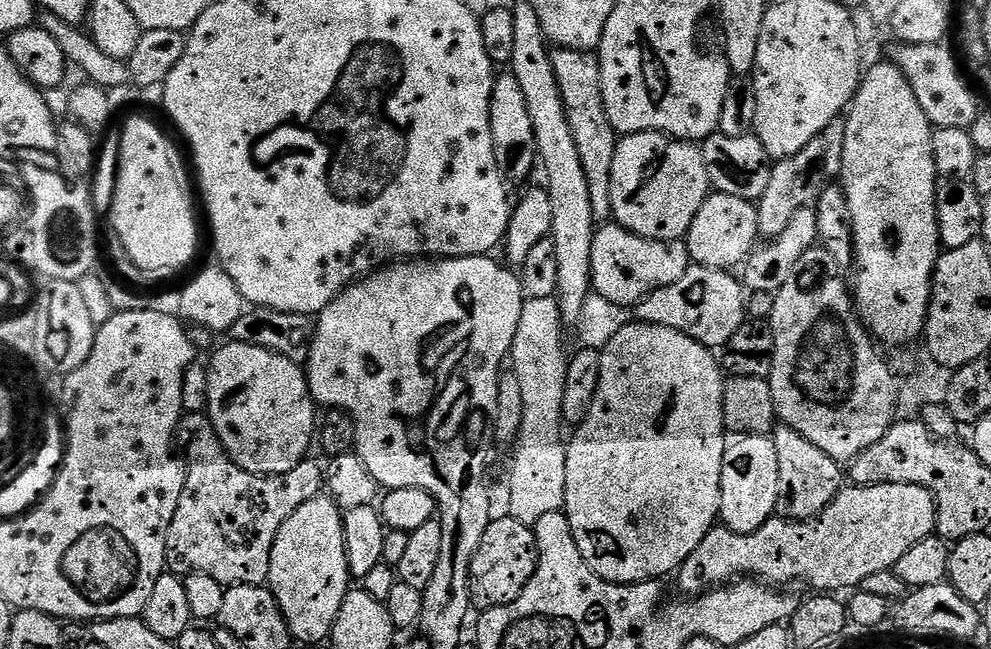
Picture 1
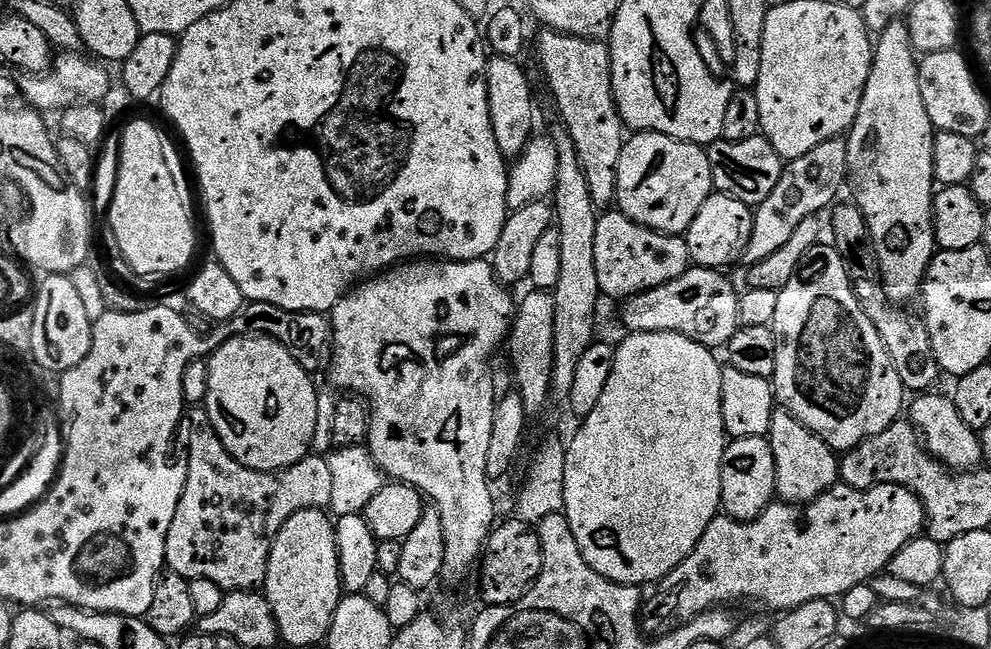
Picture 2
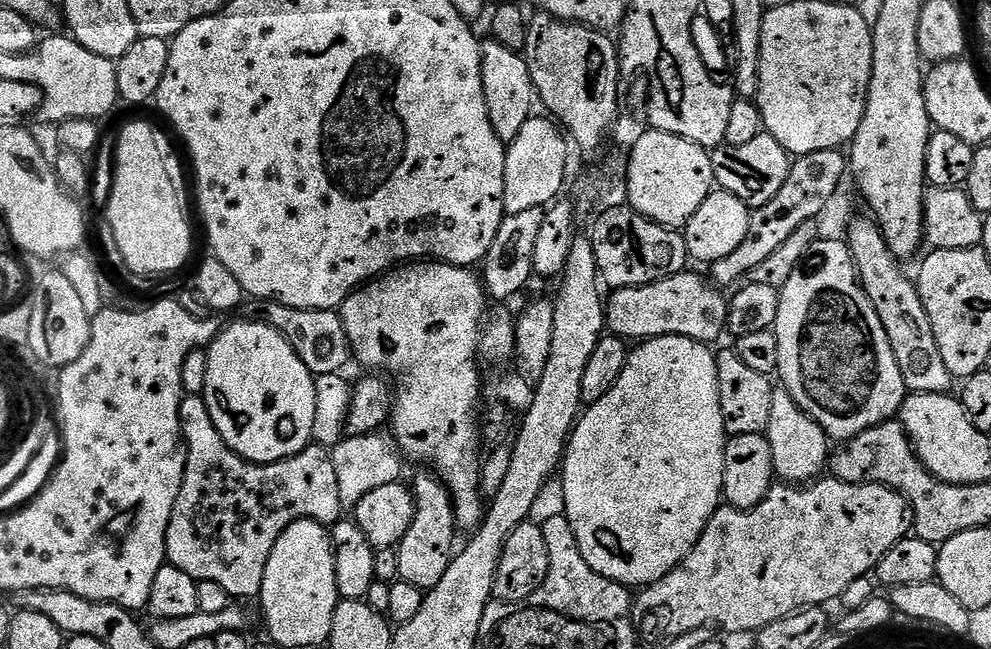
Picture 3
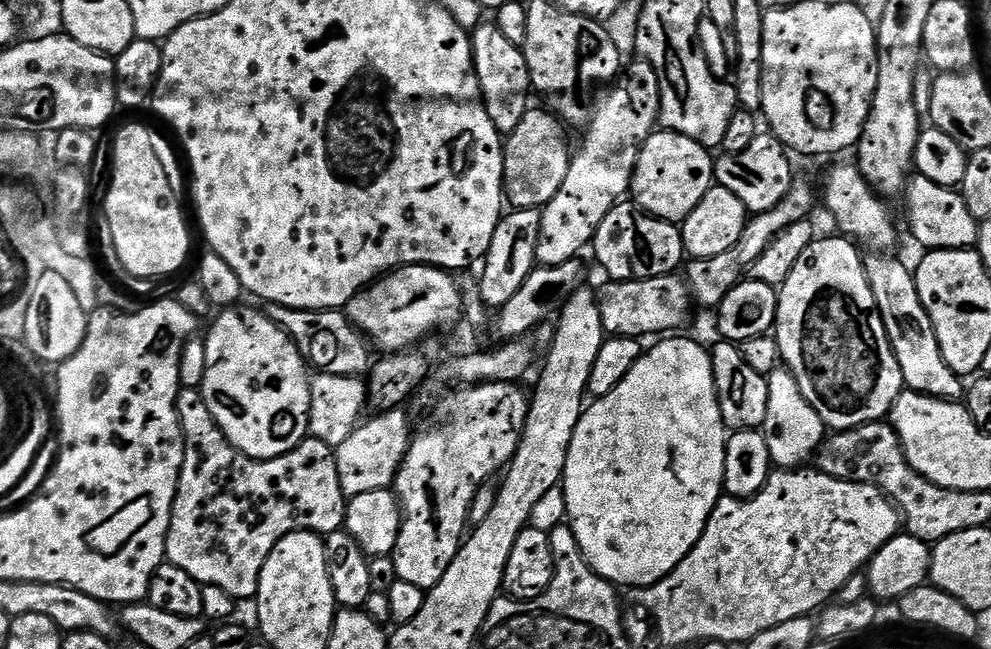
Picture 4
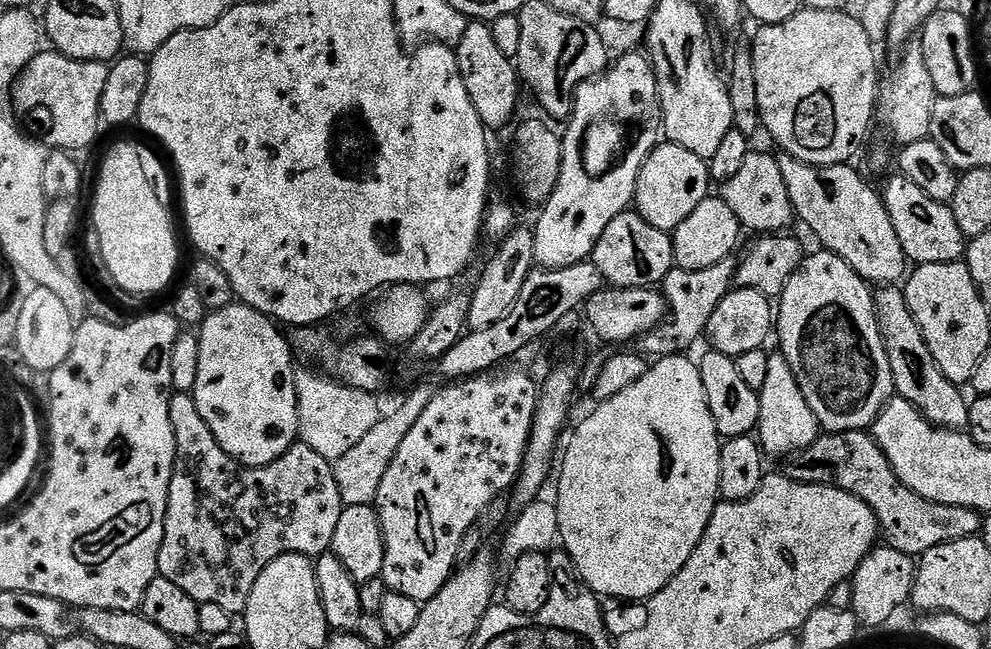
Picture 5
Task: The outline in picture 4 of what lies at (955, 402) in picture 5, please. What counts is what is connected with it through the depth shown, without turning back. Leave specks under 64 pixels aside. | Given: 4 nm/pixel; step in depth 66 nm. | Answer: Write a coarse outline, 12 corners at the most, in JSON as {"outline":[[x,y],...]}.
{"outline":[[863,257],[905,387],[955,401],[911,267]]}

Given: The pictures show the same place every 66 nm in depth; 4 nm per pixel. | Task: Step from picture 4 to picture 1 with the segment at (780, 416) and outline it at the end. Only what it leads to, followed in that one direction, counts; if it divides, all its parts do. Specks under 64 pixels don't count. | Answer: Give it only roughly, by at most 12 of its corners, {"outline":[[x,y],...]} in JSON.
{"outline":[[783,426],[781,520],[815,520],[846,484],[841,461]]}

